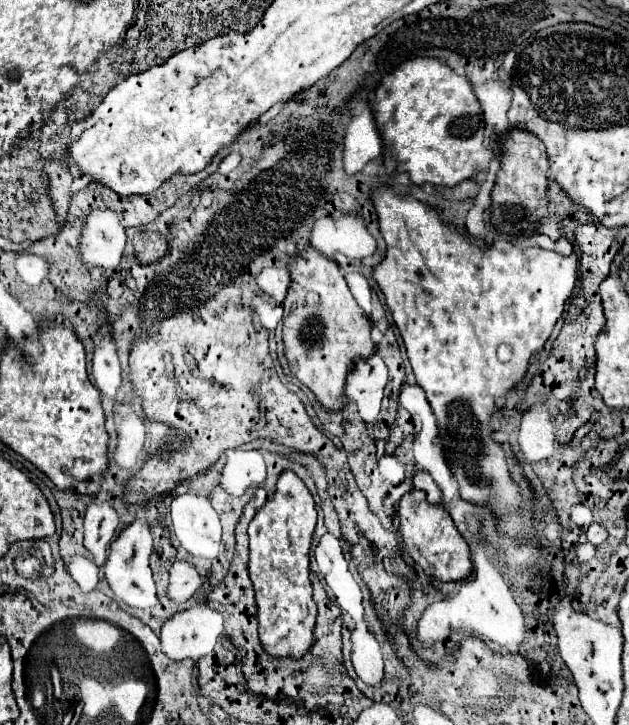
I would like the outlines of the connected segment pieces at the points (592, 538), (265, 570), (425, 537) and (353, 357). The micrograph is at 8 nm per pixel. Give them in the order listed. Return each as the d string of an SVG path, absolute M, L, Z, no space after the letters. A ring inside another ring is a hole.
M596 522L590 524L586 536L588 536L588 542L594 544L594 546L602 546L602 544L608 540L608 532L604 530L604 526L600 526L600 524L596 524Z
M284 470L276 482L276 492L258 508L248 526L250 536L250 580L256 590L260 642L276 658L300 658L312 646L312 628L316 622L316 604L312 600L308 550L316 526L316 506L310 490L290 470Z
M412 490L404 494L396 508L396 514L400 518L400 534L406 546L406 554L418 566L422 566L424 572L428 572L432 578L440 582L458 582L472 574L472 560L466 540L456 530L444 506L428 504L424 490Z
M314 248L302 250L302 256L298 256L298 262L294 266L290 266L290 276L292 276L292 284L288 290L288 296L284 300L284 330L282 330L282 340L284 340L284 352L286 352L286 360L290 364L292 374L304 384L308 386L316 400L332 412L338 412L344 408L344 398L346 398L346 380L350 370L354 368L354 364L362 358L368 358L374 354L376 344L370 338L370 330L372 324L368 320L368 316L364 314L364 310L358 306L358 302L354 300L338 264L326 256L322 256L320 252L316 252Z

